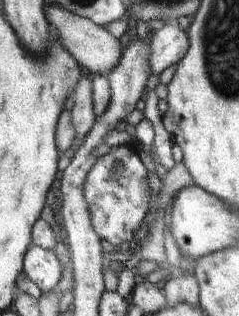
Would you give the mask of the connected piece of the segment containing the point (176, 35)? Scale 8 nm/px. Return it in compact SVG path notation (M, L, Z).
M167 21L154 31L149 43L151 49L151 71L155 75L163 72L172 65L177 65L186 57L190 43L185 31L178 25L178 21Z

